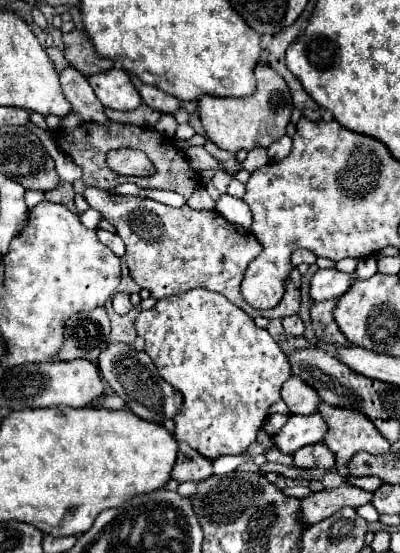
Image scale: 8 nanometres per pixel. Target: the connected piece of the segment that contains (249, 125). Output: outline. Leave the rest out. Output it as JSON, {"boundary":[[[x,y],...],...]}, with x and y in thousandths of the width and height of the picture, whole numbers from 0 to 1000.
{"boundary":[[[645,110],[640,125],[640,168],[625,175],[535,175],[510,172],[495,179],[495,208],[515,244],[535,262],[565,273],[600,273],[630,266],[670,266],[680,255],[700,251],[715,241],[715,226],[725,222],[725,161],[715,146],[660,110]]]}

